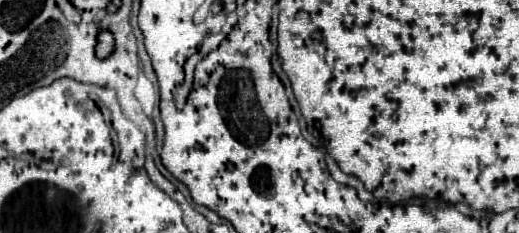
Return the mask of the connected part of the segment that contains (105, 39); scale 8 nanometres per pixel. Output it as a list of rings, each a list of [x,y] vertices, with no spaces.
[[[107,30],[99,32],[99,44],[95,47],[96,56],[100,59],[107,58],[113,52],[113,46],[115,46],[115,42],[113,42],[111,32],[107,32]]]

